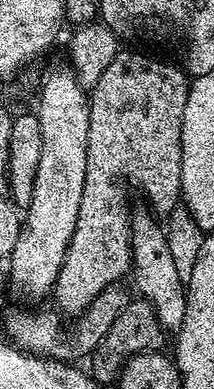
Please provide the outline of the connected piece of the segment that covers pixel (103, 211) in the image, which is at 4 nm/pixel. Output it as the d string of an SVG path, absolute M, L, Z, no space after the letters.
M120 49L110 65L102 72L96 84L90 87L90 133L88 134L88 144L86 145L86 185L82 185L82 205L78 205L78 221L74 224L74 237L70 237L70 245L66 249L66 257L62 261L62 269L58 273L58 281L54 288L54 300L68 315L79 317L84 314L85 309L106 289L106 285L114 285L121 282L129 274L132 265L132 215L128 211L128 179L132 183L137 183L142 190L148 194L151 210L157 216L167 217L181 202L182 196L180 186L182 185L182 117L186 113L186 97L190 86L189 76L183 66L175 62L167 63L164 59L155 59L152 55L143 55L140 51L126 51Z

